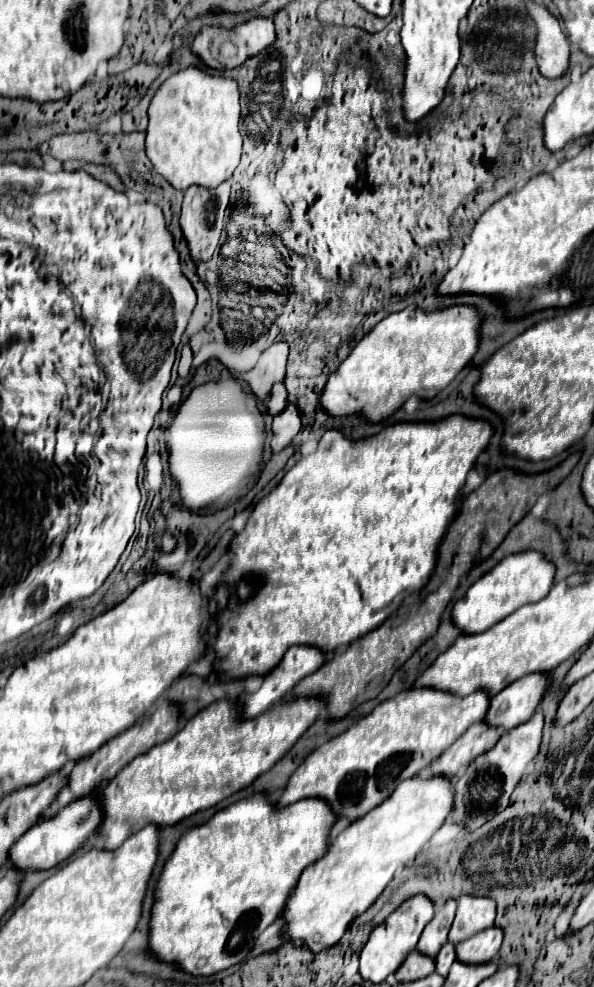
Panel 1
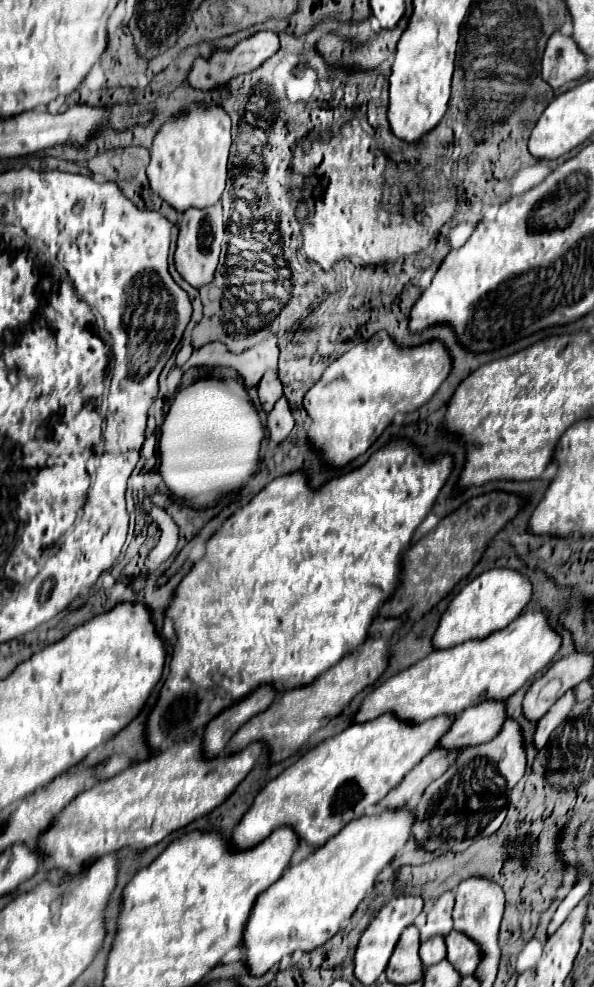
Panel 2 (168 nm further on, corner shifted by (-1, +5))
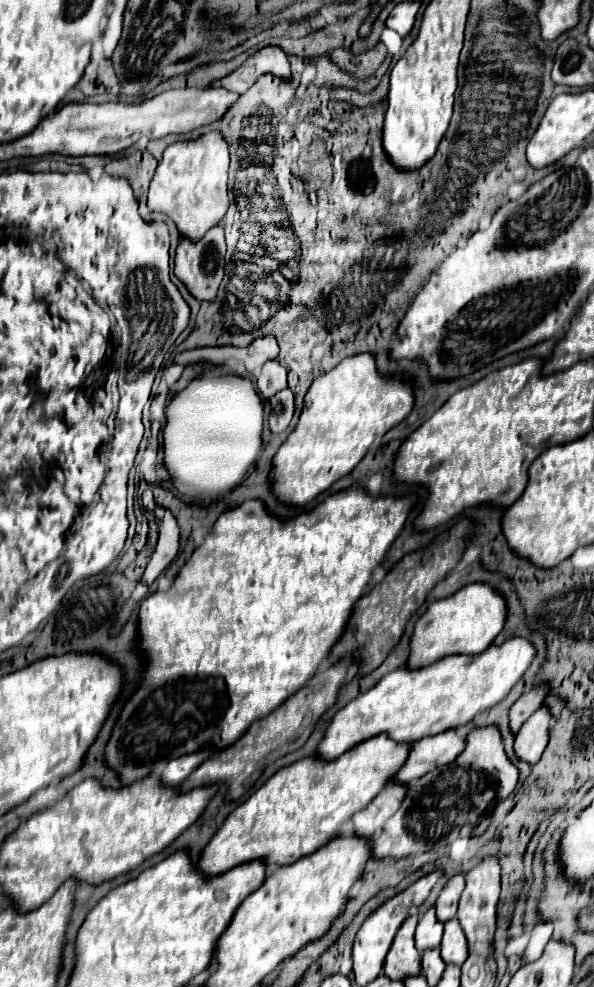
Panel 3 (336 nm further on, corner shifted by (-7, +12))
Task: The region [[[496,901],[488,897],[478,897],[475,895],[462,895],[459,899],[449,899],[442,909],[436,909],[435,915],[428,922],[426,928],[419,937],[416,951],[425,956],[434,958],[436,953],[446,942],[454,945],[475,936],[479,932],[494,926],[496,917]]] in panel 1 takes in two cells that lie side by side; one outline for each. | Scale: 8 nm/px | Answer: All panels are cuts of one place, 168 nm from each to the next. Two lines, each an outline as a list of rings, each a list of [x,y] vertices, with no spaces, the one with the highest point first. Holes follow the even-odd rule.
[[[462,895],[456,899],[456,915],[452,920],[448,941],[454,945],[494,926],[496,901],[488,897]]]
[[[456,899],[447,900],[442,909],[436,909],[435,915],[428,922],[426,928],[419,937],[416,951],[425,956],[434,958],[442,946],[448,942],[452,920],[456,915]]]

